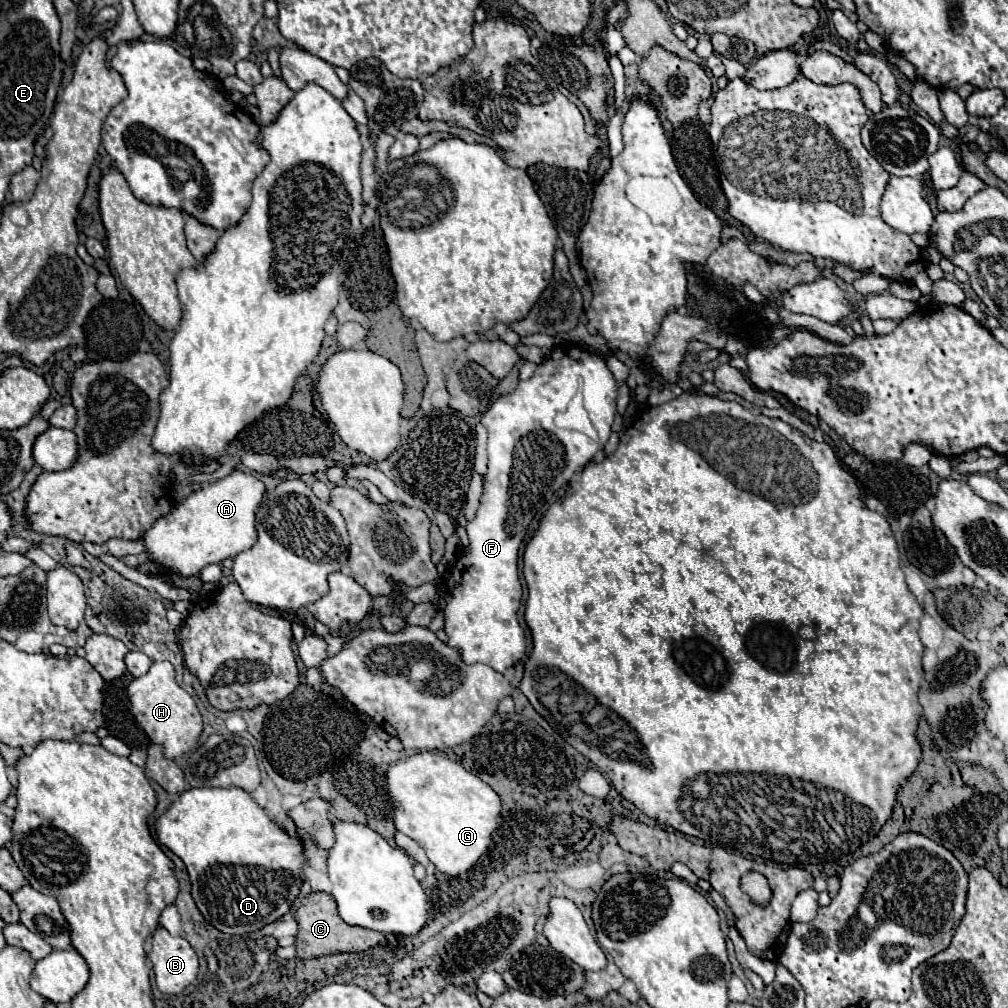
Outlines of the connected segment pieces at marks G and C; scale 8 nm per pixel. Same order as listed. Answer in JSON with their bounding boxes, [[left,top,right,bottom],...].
[[386,752,500,876],[296,892,384,958]]

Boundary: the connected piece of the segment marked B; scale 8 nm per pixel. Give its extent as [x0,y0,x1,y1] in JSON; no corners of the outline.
[148,926,198,994]

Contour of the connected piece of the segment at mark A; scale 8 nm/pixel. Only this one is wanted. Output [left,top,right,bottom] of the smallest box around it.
[142,472,266,578]

